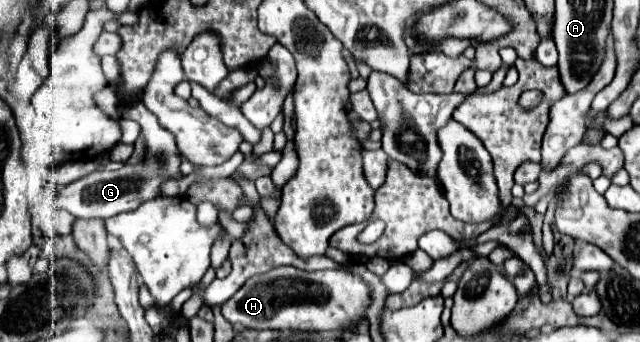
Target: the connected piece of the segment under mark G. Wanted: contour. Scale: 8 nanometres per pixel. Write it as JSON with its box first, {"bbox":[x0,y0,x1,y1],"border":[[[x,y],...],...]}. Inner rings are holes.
{"bbox":[53,101,181,219],"border":[[[133,101],[131,105],[127,105],[123,109],[123,117],[135,119],[141,125],[141,137],[145,139],[145,159],[141,159],[135,165],[123,165],[119,171],[97,171],[65,185],[61,193],[55,193],[53,199],[55,207],[67,209],[73,217],[81,217],[81,219],[91,219],[91,217],[107,219],[123,211],[133,211],[143,201],[157,199],[161,183],[179,173],[181,153],[173,139],[173,133],[163,129],[159,125],[159,119],[151,111],[147,111],[141,101]]]}

